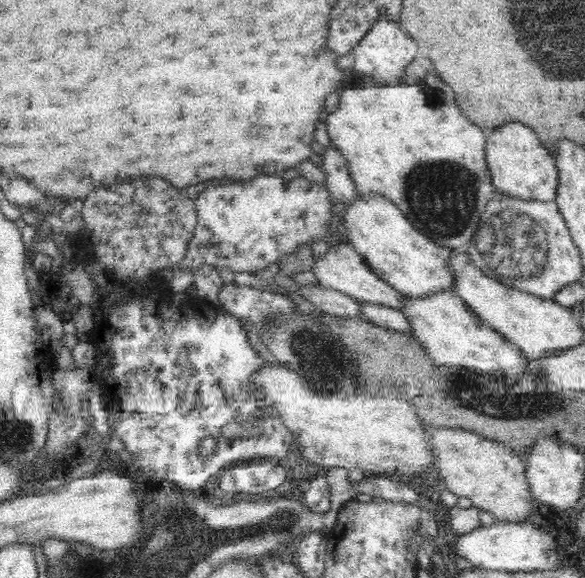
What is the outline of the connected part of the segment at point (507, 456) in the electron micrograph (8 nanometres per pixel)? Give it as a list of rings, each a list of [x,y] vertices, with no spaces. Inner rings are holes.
[[[427,426],[438,457],[438,471],[445,487],[472,500],[474,507],[495,514],[500,523],[526,523],[537,502],[528,479],[527,464],[509,446],[459,429]]]

